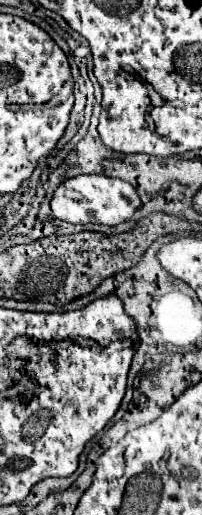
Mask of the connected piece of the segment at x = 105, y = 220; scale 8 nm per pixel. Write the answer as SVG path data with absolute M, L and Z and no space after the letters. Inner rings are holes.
M78 175L74 179L64 181L52 197L52 213L56 219L64 219L68 223L100 223L100 225L120 225L136 213L136 209L142 205L138 191L130 187L130 183L124 183L122 179L108 179L104 175Z

